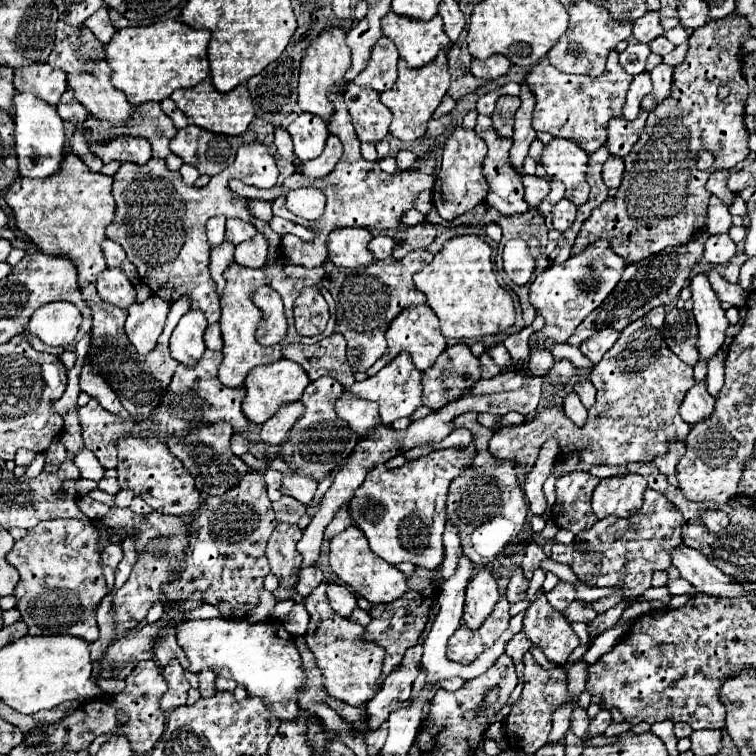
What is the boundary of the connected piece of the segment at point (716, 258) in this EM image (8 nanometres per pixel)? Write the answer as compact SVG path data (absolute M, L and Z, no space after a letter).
M716 235L708 237L704 245L704 259L712 265L728 263L736 255L736 245L728 235Z

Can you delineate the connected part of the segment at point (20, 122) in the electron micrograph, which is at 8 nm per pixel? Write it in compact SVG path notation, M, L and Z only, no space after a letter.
M14 93L14 135L22 177L50 177L60 169L66 147L66 131L56 107L40 101L34 93Z

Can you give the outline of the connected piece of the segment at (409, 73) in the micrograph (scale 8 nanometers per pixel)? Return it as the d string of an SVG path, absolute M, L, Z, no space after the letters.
M440 51L434 61L430 61L424 67L412 69L408 67L402 59L398 61L398 81L390 91L380 93L382 103L392 111L392 123L390 123L390 133L398 137L400 141L414 141L422 137L428 129L428 121L436 107L440 105L442 97L446 95L450 87L450 73L448 73L448 59L446 51Z

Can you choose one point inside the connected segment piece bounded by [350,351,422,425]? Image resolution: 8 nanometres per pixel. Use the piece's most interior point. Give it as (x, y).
(396, 388)

